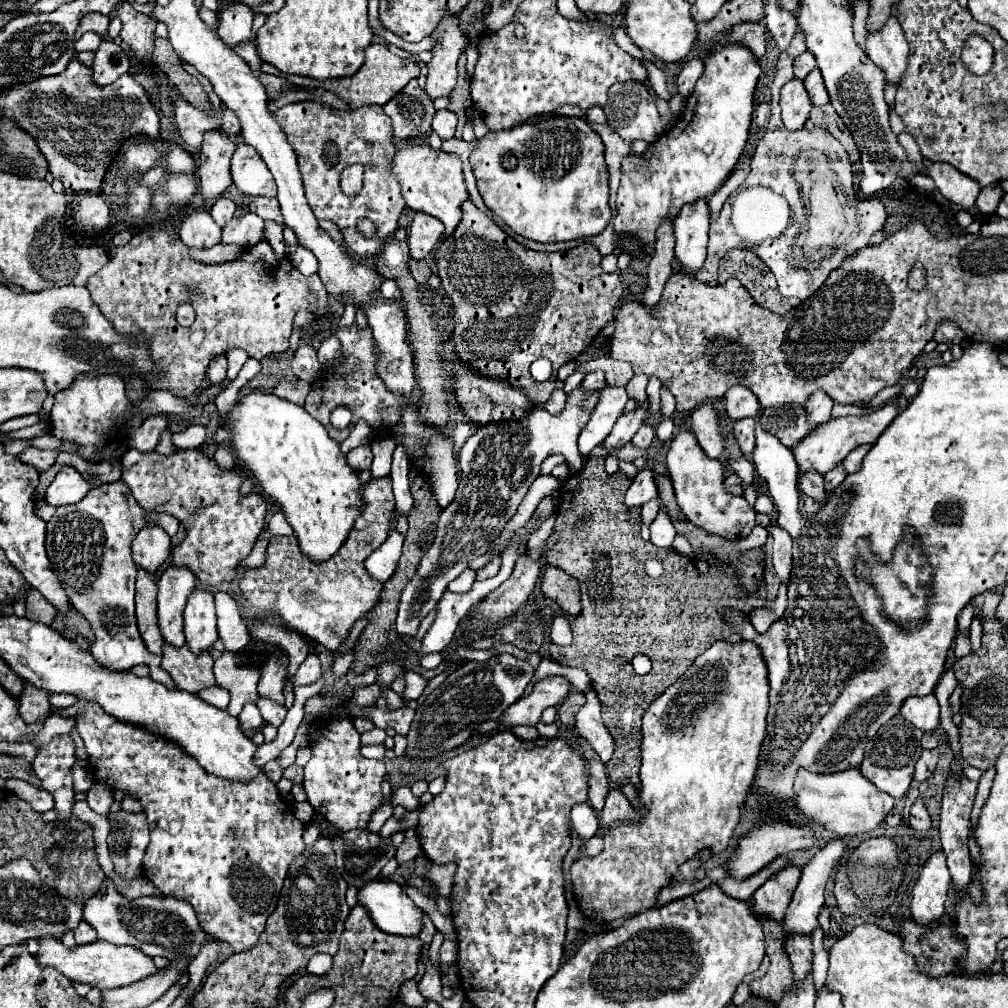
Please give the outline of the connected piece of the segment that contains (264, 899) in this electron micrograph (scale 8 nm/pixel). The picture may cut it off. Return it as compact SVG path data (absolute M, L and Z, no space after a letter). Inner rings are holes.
M78 701L68 709L54 711L54 715L78 717L76 729L84 739L96 781L112 789L124 789L124 793L132 793L142 801L150 825L150 847L142 861L144 875L164 895L184 899L196 907L204 931L216 941L228 943L236 953L252 949L266 927L268 915L276 909L290 861L304 851L304 825L294 817L292 807L280 797L276 785L264 773L248 783L210 775L174 743L146 729L120 723L96 703Z

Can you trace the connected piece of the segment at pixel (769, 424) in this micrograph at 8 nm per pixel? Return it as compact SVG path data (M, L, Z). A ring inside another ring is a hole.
M768 407L762 409L760 421L764 431L778 437L790 449L808 435L806 411L802 407Z

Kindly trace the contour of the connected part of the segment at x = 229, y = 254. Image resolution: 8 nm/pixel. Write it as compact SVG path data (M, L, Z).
M216 245L214 249L208 251L190 251L192 259L202 261L202 263L226 263L226 261L234 261L240 259L240 255L244 253L242 245Z

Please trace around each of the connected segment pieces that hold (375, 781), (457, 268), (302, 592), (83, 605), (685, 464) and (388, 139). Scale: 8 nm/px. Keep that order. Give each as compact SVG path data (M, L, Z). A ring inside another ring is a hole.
M336 717L330 721L314 719L310 725L312 759L304 767L304 791L308 803L322 813L332 825L342 831L366 829L370 817L382 805L382 779L386 773L384 763L360 755L360 733L352 725L352 717Z
M472 201L464 203L464 221L460 221L460 227L452 237L444 239L436 251L442 287L454 303L454 351L458 351L460 359L470 363L482 375L522 387L532 401L546 403L556 389L556 373L548 381L538 383L530 375L532 361L546 357L558 371L564 363L576 359L594 341L598 331L614 319L614 311L622 299L624 289L618 273L604 273L600 261L602 255L592 243L578 245L570 251L536 253L504 233L488 215L476 209Z
M390 477L366 483L362 497L364 507L360 519L356 519L356 525L340 553L328 563L308 563L308 559L300 555L296 537L272 537L264 567L246 571L240 579L240 589L252 607L270 609L278 613L288 625L298 629L302 635L332 651L334 673L338 677L342 677L354 661L354 649L342 653L342 643L348 639L354 623L362 619L380 601L382 583L368 575L364 561L374 549L384 543L390 531L390 521L394 515L394 495Z
M108 483L86 493L86 497L74 505L58 507L54 517L46 523L46 553L52 571L62 579L62 589L70 597L70 603L88 619L96 643L90 647L98 663L112 667L112 671L128 671L134 665L146 663L152 669L152 679L166 687L176 687L170 675L160 667L160 657L146 651L144 641L138 635L134 615L134 581L136 567L132 567L132 539L140 527L157 524L170 538L178 531L177 519L168 513L147 515L132 499L132 493L124 483Z
M682 431L672 439L666 465L674 485L676 501L690 523L704 529L710 535L720 535L726 539L742 539L752 533L752 529L756 527L754 507L742 495L730 495L726 491L724 463L708 459L692 433Z
M300 101L276 109L272 117L278 121L288 143L296 151L306 199L314 215L318 215L318 219L334 221L344 233L346 245L354 253L360 257L374 257L390 233L396 231L402 209L406 207L400 193L400 181L392 173L396 145L388 115L384 115L380 105L364 105L356 111L336 111L320 101ZM350 163L364 165L362 193L354 199L344 195L340 189L340 173ZM360 219L370 219L376 225L378 235L372 241L366 241L366 237L358 233L356 223Z

